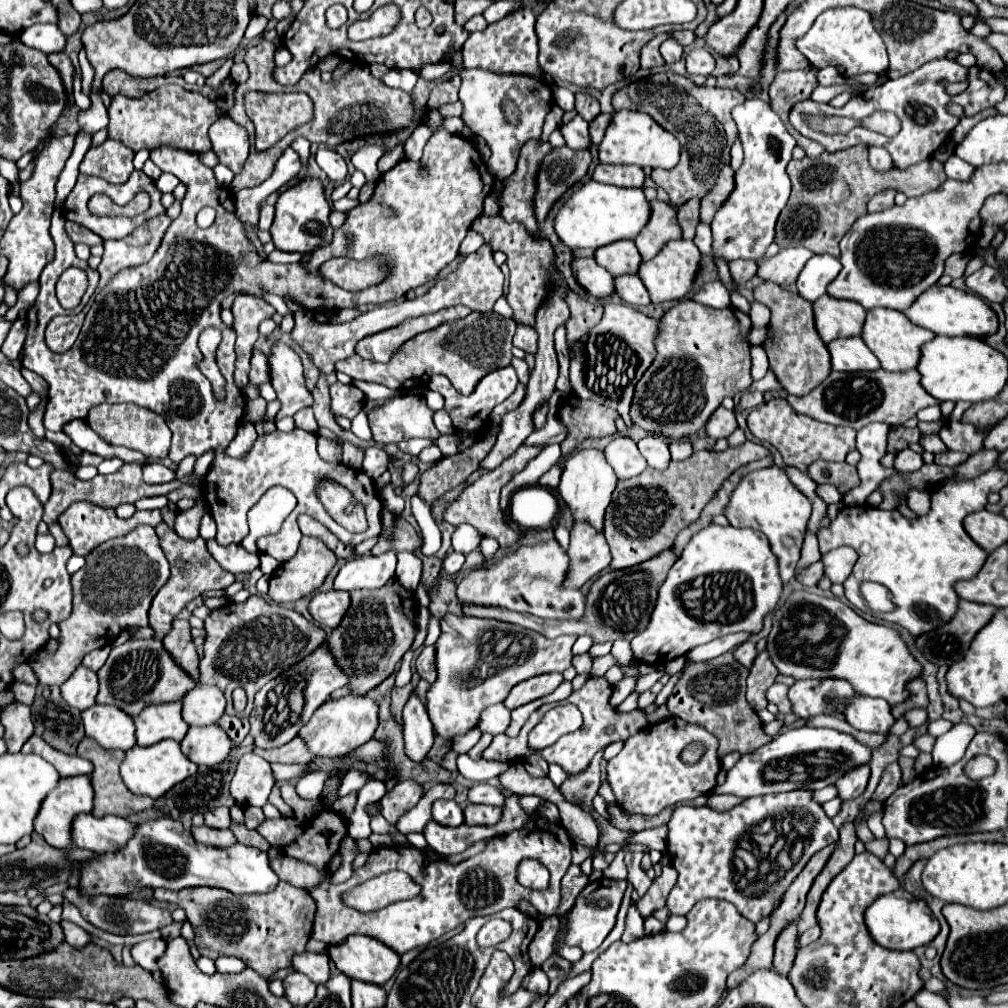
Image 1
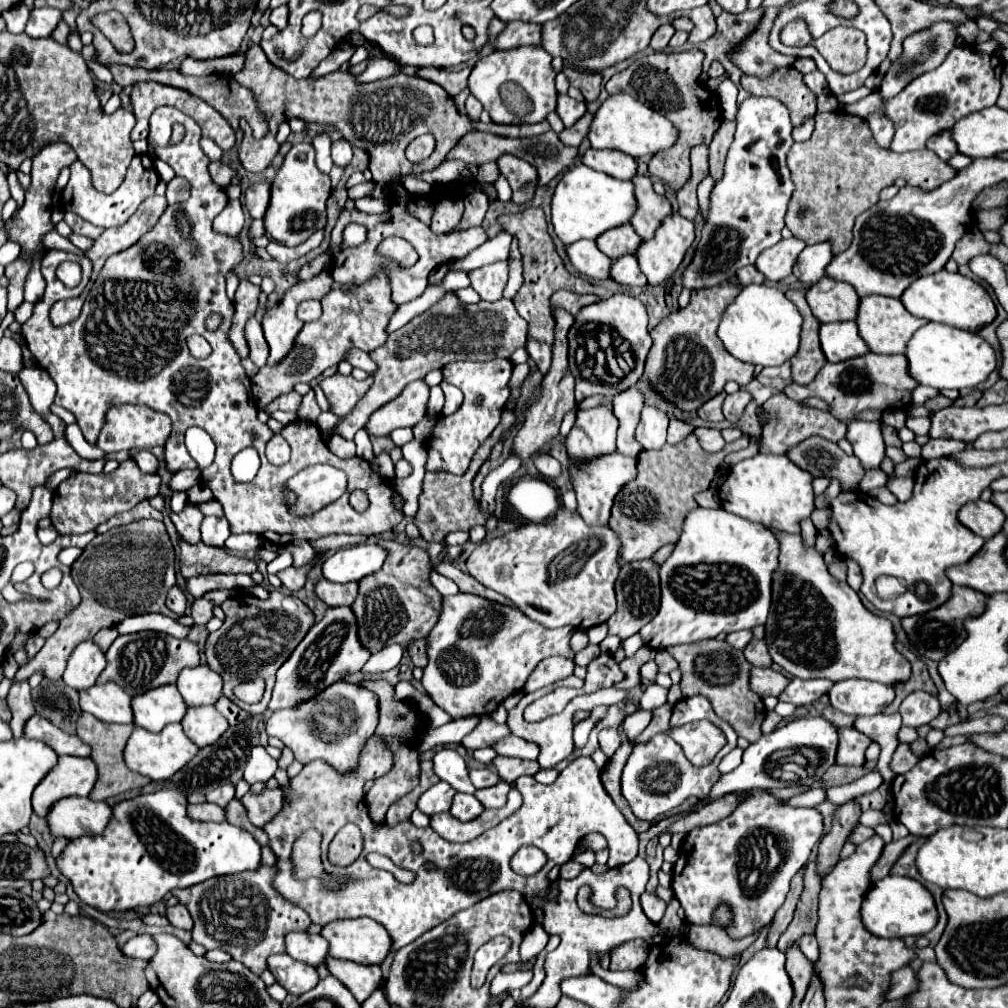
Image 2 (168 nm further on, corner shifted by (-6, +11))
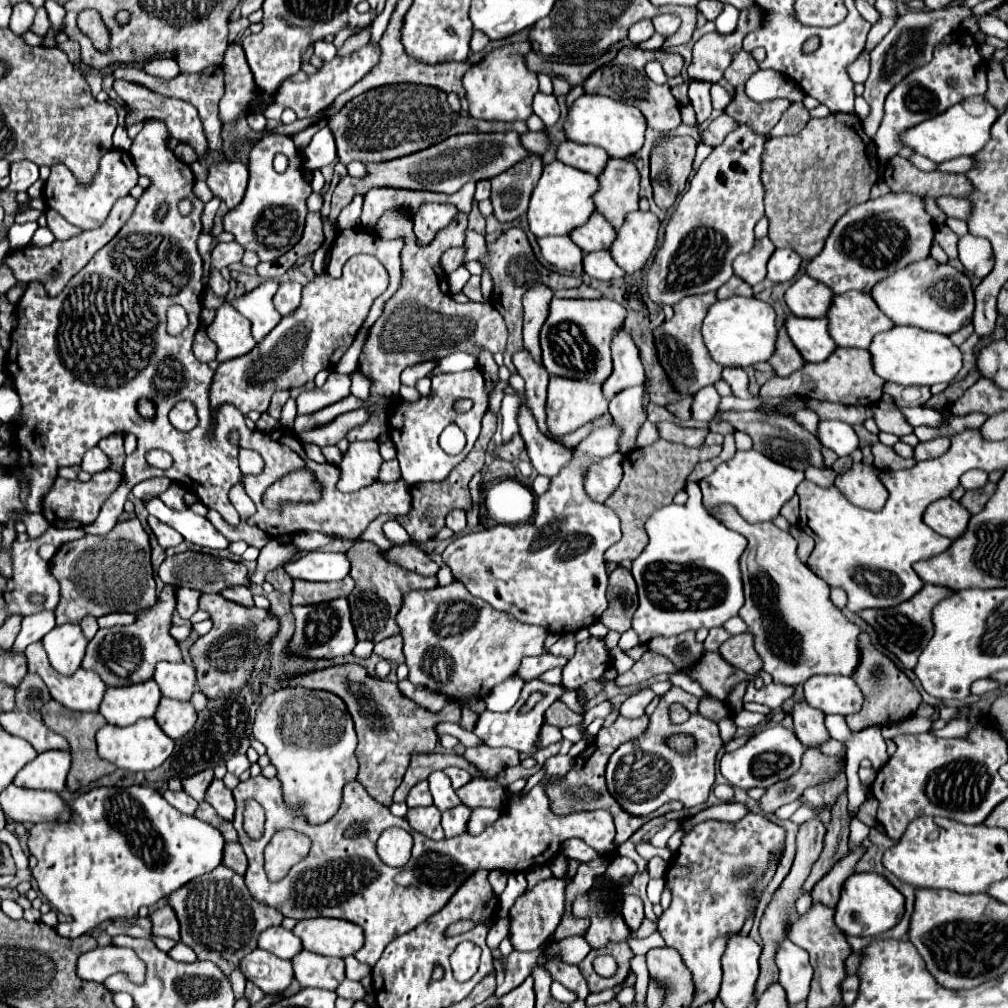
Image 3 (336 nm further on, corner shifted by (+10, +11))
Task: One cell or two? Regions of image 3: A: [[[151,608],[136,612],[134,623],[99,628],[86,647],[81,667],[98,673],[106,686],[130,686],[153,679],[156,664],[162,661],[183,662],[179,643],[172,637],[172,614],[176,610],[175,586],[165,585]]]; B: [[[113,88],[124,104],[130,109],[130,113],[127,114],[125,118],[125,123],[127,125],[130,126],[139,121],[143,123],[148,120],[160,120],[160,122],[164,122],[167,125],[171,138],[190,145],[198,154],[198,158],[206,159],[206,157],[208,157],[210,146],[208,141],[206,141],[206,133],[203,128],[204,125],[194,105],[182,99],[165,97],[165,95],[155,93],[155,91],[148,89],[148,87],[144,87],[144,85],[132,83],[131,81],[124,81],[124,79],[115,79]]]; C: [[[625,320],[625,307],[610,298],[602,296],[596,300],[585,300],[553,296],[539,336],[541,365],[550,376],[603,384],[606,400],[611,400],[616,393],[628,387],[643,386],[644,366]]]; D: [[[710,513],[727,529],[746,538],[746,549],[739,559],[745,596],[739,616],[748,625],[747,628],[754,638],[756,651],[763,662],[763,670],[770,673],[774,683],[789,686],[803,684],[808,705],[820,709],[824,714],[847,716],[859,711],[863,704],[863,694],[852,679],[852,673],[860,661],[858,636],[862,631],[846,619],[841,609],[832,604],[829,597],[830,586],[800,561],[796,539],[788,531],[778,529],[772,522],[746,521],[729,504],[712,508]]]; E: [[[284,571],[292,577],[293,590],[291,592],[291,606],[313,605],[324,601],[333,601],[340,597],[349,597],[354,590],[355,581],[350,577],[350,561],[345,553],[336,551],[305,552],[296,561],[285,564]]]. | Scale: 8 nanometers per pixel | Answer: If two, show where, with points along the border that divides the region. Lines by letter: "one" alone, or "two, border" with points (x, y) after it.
A: one
B: one
C: two, border (624, 324), (611, 337), (609, 348), (612, 370), (603, 381), (603, 384)
D: two, border (851, 676), (834, 673), (816, 674), (803, 684)
E: two, border (348, 575), (339, 580), (332, 581), (308, 581), (299, 578), (293, 580)

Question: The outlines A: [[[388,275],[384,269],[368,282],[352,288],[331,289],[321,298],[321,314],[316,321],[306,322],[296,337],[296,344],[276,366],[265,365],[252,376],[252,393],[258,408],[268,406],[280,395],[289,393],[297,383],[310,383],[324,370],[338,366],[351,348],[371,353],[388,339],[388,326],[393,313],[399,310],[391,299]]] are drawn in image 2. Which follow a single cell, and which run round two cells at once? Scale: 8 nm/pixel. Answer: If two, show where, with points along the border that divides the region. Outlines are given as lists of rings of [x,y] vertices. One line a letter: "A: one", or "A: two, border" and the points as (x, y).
A: one

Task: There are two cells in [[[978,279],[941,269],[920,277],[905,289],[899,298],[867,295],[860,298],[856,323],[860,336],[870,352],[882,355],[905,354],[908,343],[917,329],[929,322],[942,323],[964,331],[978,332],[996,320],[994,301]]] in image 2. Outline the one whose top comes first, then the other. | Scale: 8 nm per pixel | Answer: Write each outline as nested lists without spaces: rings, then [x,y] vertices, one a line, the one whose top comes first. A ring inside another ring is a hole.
[[[944,268],[937,273],[927,274],[914,281],[905,289],[899,299],[907,311],[915,317],[964,331],[978,332],[979,329],[994,322],[997,316],[995,303],[986,292],[986,287],[983,287],[978,279],[969,279],[957,272],[950,273]]]
[[[867,295],[860,298],[856,323],[860,336],[864,339],[870,352],[882,355],[905,354],[908,343],[917,329],[929,323],[927,319],[915,317],[907,311],[899,298],[883,295]]]

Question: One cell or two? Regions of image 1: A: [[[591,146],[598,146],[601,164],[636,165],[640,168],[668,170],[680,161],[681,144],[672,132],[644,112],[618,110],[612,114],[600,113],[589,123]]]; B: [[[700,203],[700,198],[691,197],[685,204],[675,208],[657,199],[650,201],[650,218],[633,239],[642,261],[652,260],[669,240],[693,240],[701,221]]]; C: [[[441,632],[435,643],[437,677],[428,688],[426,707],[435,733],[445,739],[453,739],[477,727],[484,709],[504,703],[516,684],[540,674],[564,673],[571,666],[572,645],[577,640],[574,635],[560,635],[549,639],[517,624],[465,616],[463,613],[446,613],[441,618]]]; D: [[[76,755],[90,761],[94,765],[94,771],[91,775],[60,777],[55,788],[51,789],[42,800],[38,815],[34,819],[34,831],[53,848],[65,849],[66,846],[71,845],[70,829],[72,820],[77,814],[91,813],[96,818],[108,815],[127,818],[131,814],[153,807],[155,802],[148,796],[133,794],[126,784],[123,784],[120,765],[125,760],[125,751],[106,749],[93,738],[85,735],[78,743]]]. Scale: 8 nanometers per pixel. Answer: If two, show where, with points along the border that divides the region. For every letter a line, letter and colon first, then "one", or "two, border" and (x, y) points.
A: two, border (611, 114), (604, 130), (598, 146)
B: two, border (676, 208), (677, 223), (682, 237)
C: one
D: two, border (91, 775), (90, 783), (93, 789), (91, 812)

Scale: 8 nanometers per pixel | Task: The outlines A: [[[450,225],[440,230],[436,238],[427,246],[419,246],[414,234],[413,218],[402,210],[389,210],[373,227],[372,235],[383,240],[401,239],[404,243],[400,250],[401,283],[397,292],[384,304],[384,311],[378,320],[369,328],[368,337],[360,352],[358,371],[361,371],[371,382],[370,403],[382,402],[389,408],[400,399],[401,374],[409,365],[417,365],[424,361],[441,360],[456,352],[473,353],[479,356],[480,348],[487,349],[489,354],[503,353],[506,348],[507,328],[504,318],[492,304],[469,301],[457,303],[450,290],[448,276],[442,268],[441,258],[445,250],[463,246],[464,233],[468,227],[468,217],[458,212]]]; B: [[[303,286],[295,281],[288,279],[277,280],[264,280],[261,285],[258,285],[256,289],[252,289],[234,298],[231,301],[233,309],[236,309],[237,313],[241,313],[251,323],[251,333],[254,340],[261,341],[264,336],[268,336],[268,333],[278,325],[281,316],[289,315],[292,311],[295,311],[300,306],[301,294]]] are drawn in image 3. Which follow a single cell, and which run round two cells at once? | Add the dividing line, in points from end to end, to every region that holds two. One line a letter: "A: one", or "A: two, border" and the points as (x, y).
A: one
B: two, border (280, 279), (272, 301), (274, 307), (281, 315)

